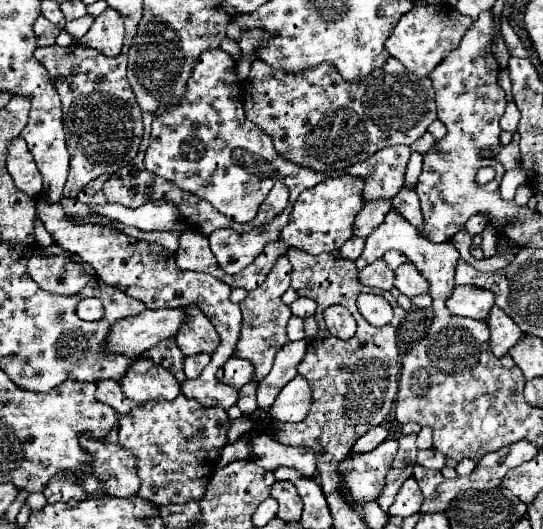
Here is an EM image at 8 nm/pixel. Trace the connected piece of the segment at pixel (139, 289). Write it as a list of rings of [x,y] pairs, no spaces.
[[[38,195],[38,217],[46,231],[52,235],[52,239],[68,253],[74,253],[94,267],[97,277],[101,278],[108,285],[116,285],[120,291],[126,295],[140,299],[146,303],[148,309],[182,309],[188,303],[196,303],[202,313],[210,319],[210,323],[216,327],[220,335],[220,345],[212,353],[212,361],[208,367],[202,371],[198,379],[182,383],[182,393],[188,399],[198,399],[200,403],[206,403],[206,407],[222,407],[230,409],[238,401],[238,391],[234,387],[228,387],[224,383],[218,383],[216,371],[232,357],[238,335],[240,335],[240,325],[242,325],[242,315],[240,307],[230,301],[230,291],[232,287],[226,285],[224,281],[208,275],[208,273],[196,273],[196,271],[184,271],[176,265],[176,257],[172,251],[164,249],[158,243],[146,243],[134,237],[128,237],[112,227],[100,227],[92,223],[72,223],[70,217],[62,211],[60,203],[48,203],[46,197]]]

